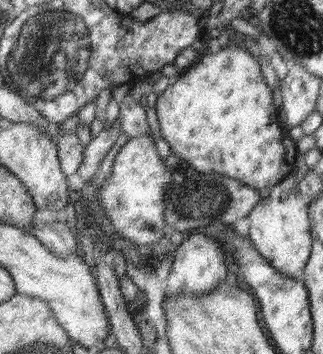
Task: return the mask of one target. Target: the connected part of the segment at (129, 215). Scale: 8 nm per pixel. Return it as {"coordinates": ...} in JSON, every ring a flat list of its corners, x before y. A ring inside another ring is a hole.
{"coordinates":[[135,137,127,141,115,155,111,172,105,180,104,186,98,191,97,201,103,207,111,225,117,230,116,241,127,240,138,246,153,245,165,236,163,202,166,202,170,177,161,163,152,137]]}

